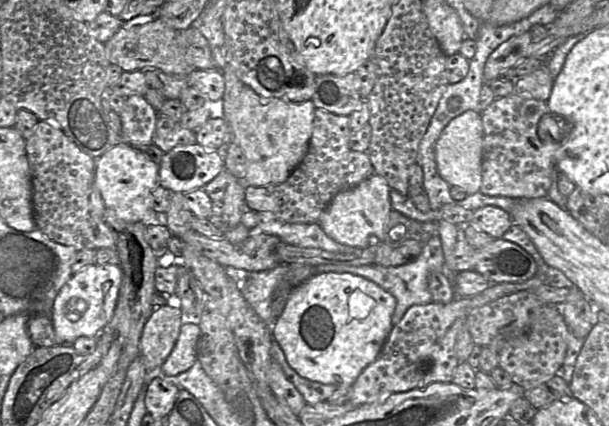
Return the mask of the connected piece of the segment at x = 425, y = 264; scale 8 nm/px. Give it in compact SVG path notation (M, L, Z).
M438 235L432 236L423 245L420 255L413 262L392 267L383 267L377 264L346 266L346 272L374 282L396 299L396 307L391 319L393 326L402 319L409 307L413 305L426 305L432 302L432 296L428 289L428 275L431 272L441 272L444 269L446 269L445 258Z

